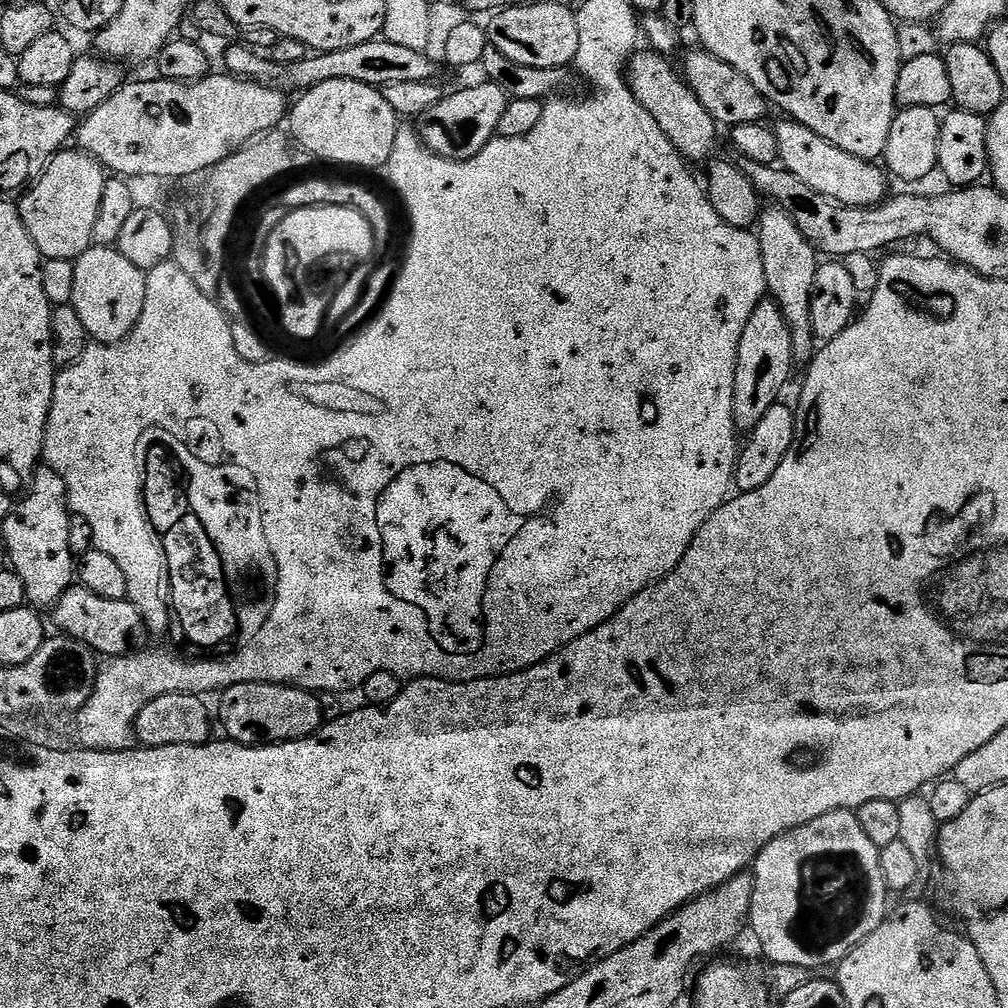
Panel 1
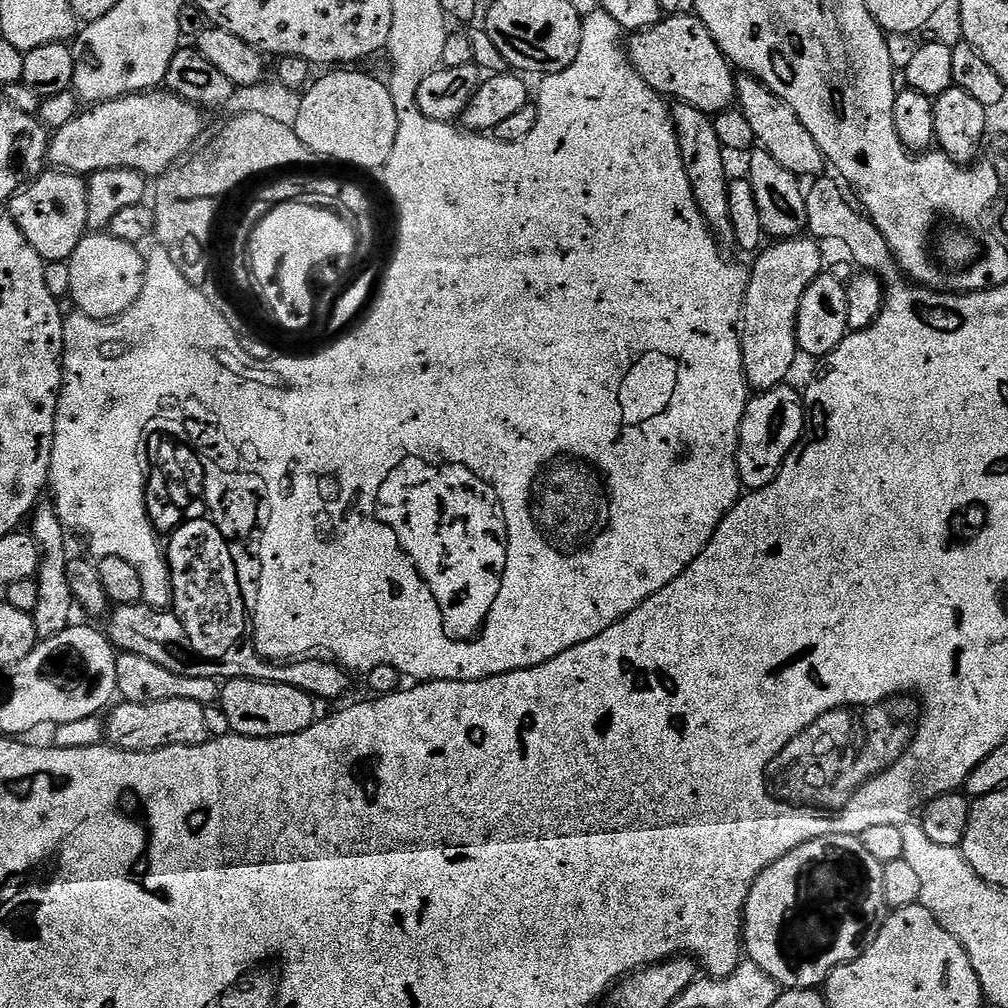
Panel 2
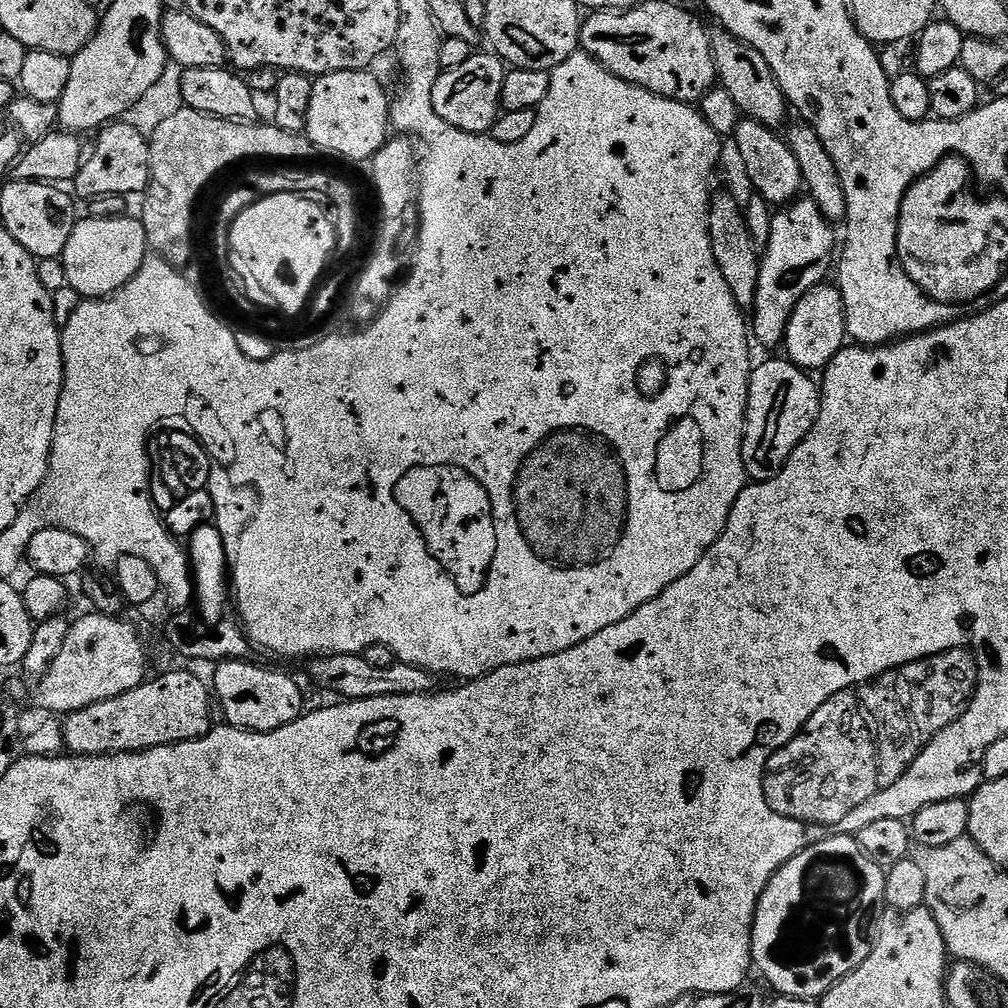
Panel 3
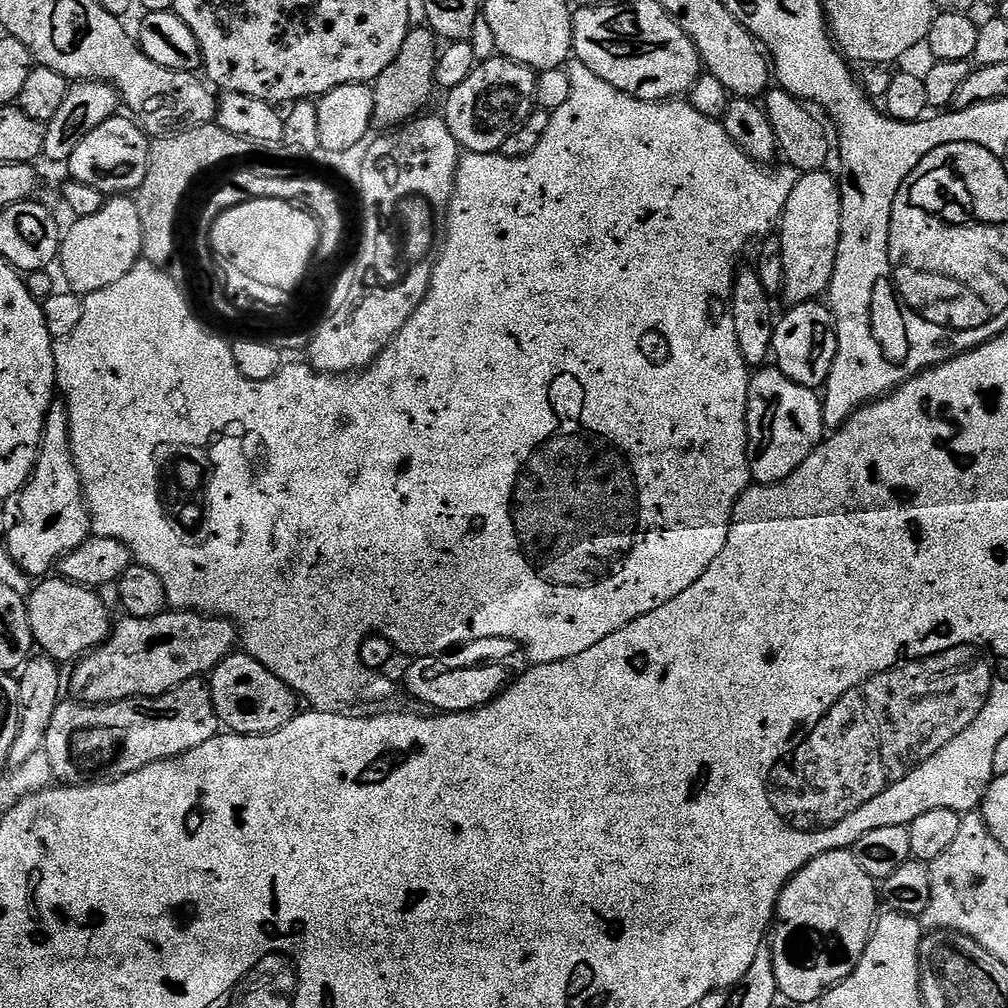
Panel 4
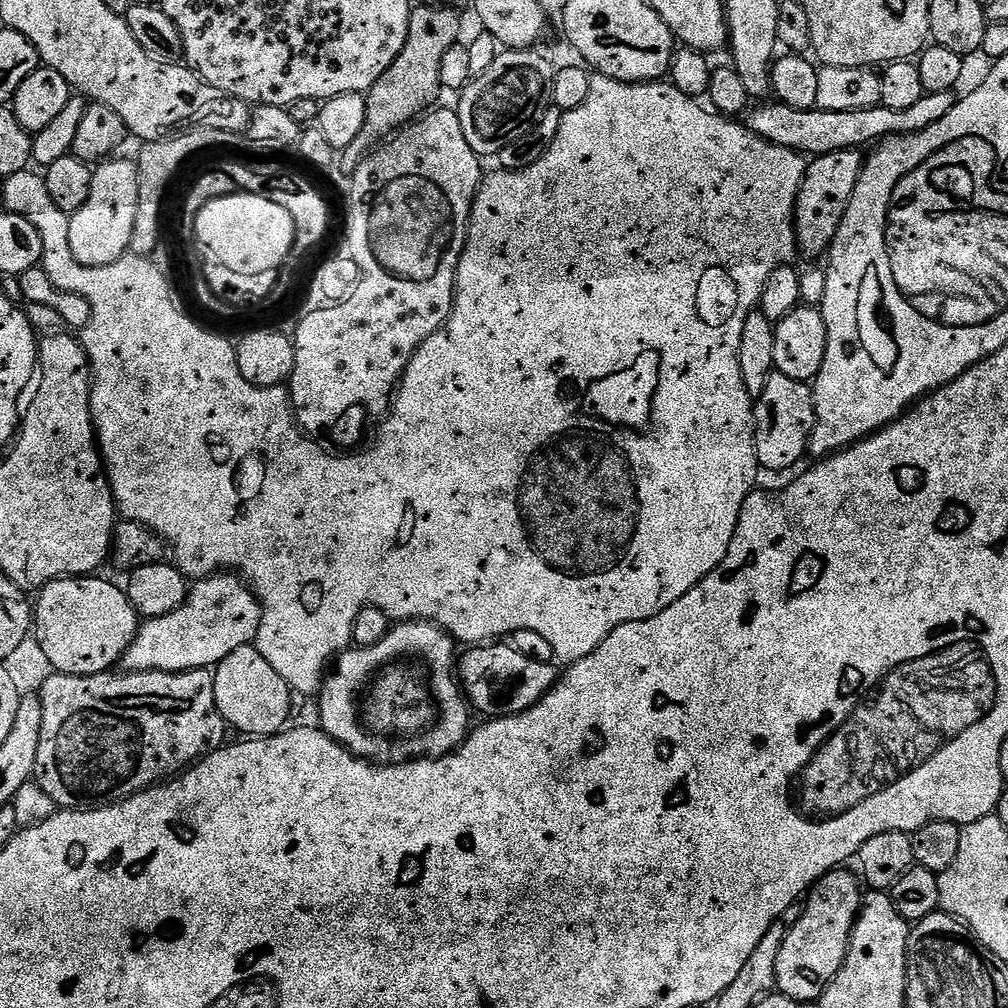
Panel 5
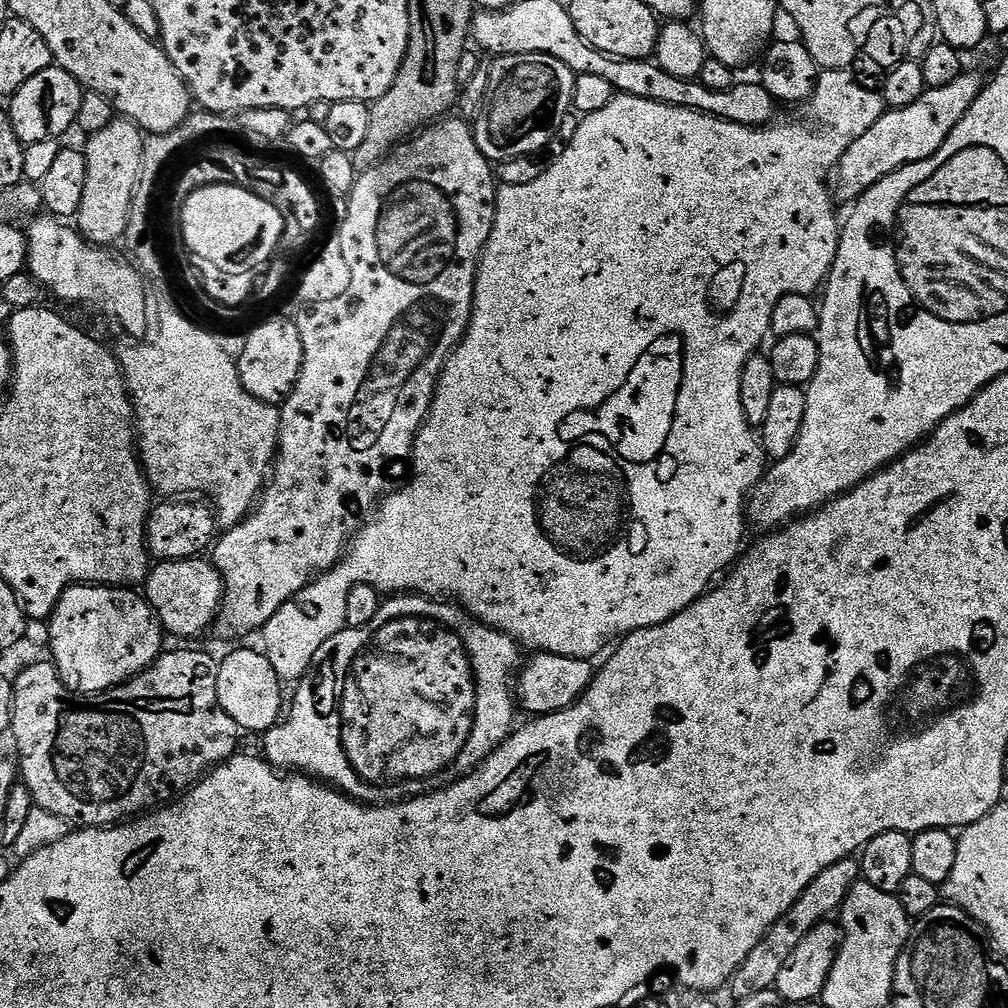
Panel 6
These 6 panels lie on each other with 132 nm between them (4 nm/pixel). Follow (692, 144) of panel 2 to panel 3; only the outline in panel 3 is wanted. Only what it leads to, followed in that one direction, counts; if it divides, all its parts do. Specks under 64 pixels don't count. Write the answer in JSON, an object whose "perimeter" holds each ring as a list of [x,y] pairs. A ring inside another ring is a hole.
{"perimeter":[[[717,191],[708,205],[708,233],[710,246],[714,250],[714,262],[734,294],[734,302],[742,310],[755,305],[758,294],[758,274],[760,273],[761,253],[754,246],[748,229],[748,219],[744,217],[744,208],[728,192]]]}

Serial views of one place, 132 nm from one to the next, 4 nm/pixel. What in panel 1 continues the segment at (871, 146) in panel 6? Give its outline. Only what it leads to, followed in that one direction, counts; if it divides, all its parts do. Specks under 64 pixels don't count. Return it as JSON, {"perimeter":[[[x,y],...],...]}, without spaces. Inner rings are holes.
{"perimeter":[[[762,302],[750,314],[746,330],[742,330],[742,342],[738,346],[738,362],[734,378],[734,418],[741,433],[752,432],[762,422],[766,410],[781,399],[780,391],[792,376],[792,339],[782,310],[774,302]]]}

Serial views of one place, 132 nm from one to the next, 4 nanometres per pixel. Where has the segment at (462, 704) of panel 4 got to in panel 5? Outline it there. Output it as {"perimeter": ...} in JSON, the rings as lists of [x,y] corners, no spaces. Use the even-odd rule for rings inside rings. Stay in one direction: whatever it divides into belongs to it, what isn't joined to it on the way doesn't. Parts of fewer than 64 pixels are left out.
{"perimeter":[[[485,642],[479,646],[467,649],[464,657],[458,660],[458,684],[462,689],[469,705],[476,708],[484,715],[484,718],[495,718],[498,716],[517,716],[536,705],[547,692],[556,685],[558,679],[558,668],[555,663],[547,664],[544,660],[535,660],[516,648],[511,648],[508,642]]]}

